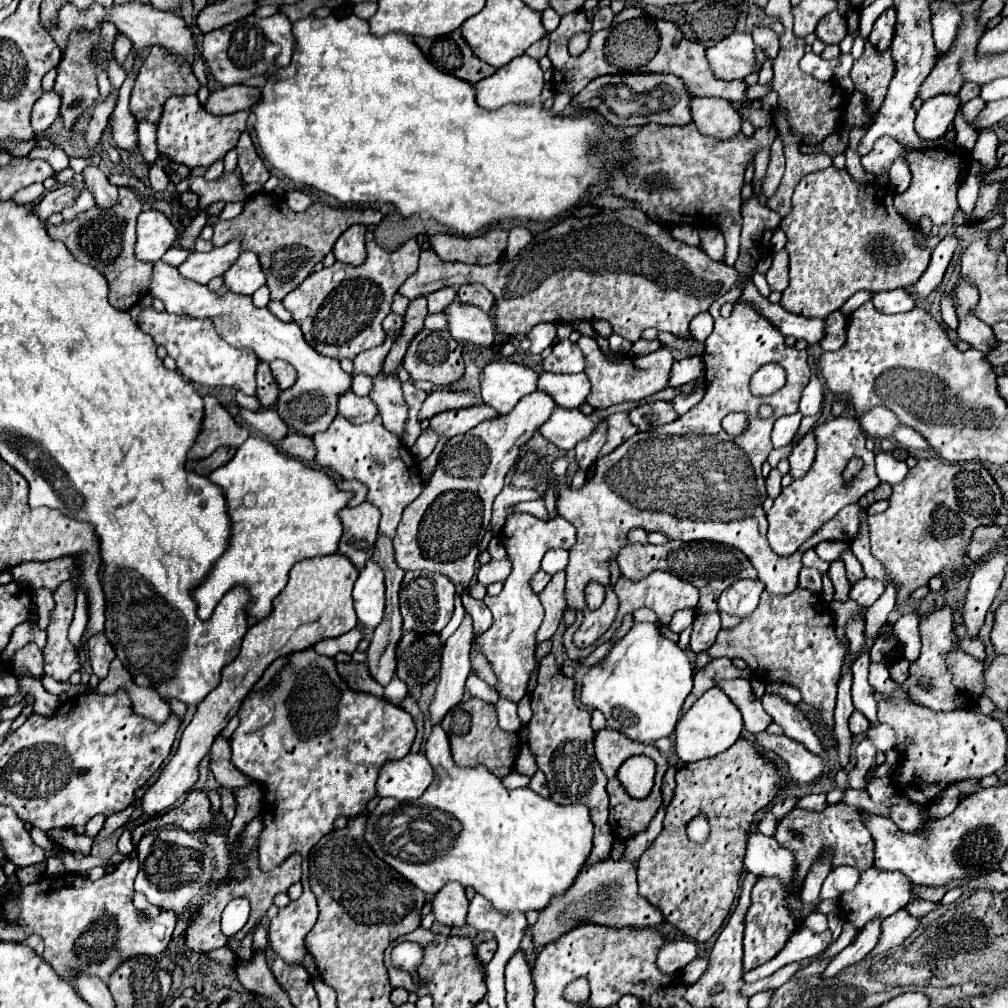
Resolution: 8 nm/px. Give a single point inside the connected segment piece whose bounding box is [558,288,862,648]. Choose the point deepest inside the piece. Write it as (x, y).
(663, 479)

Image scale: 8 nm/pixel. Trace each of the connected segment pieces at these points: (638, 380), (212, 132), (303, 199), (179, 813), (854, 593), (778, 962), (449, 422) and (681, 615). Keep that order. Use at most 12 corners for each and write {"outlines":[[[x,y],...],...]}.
{"outlines":[[[582,336],[588,404],[640,402],[668,386],[674,356],[660,348],[616,364]],[[197,95],[171,96],[158,150],[210,166],[236,148],[248,112],[216,116]],[[294,190],[286,194],[286,204],[294,212],[304,212],[312,204],[310,196]],[[190,792],[180,808],[136,827],[137,848],[144,834],[166,824],[188,832],[214,822],[206,792]],[[862,578],[850,586],[848,596],[872,606],[882,592],[882,582]],[[800,928],[768,964],[746,972],[746,982],[770,976],[790,962],[818,956],[832,942],[822,934]],[[484,404],[438,412],[430,426],[442,436],[464,434],[500,414]],[[694,610],[675,612],[668,627],[680,634],[694,620]]]}

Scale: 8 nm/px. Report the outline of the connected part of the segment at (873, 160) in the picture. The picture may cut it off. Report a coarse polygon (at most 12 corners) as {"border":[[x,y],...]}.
{"border":[[890,136],[880,137],[874,150],[862,156],[862,166],[876,183],[888,183],[888,171],[902,146]]}

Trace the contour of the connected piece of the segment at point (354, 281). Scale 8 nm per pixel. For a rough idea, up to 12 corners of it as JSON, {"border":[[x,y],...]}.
{"border":[[412,238],[366,242],[284,300],[306,342],[352,360],[386,338],[392,296],[418,268]]}

